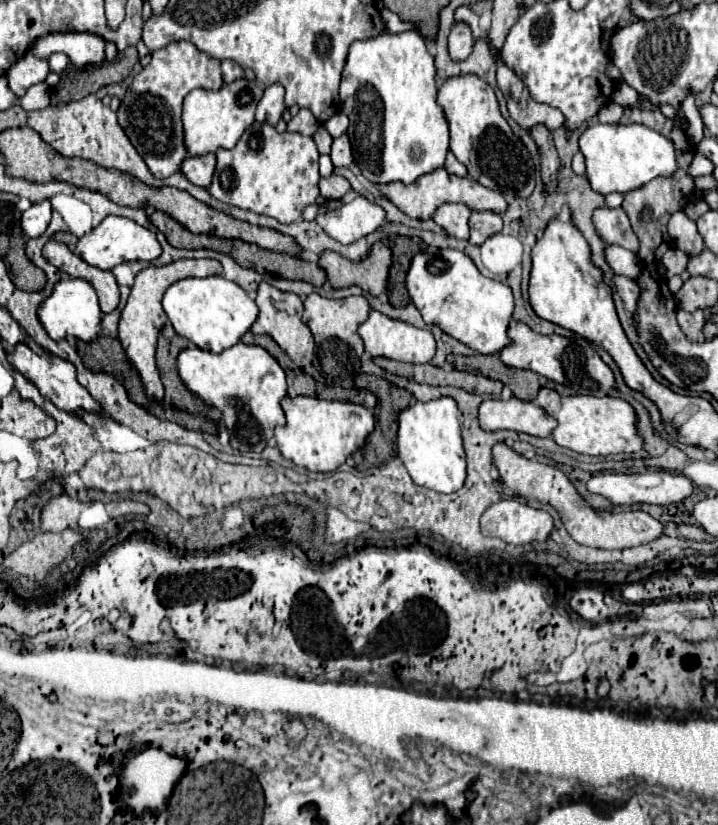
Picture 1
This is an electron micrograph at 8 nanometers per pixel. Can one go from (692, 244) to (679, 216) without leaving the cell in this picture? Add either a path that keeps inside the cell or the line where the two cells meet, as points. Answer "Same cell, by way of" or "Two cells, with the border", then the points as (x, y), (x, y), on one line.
Same cell, by way of (682, 232)

